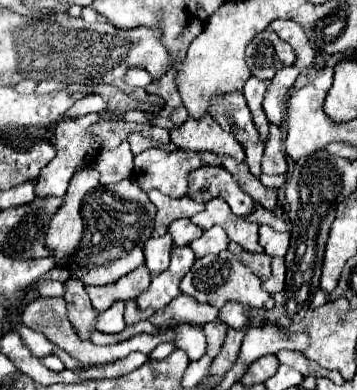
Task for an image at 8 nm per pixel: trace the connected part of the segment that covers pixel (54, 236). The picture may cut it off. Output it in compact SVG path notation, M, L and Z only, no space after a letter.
M88 167L86 171L78 171L74 179L70 179L66 201L50 221L50 229L46 235L46 247L54 249L54 259L58 267L70 267L70 277L80 279L84 285L108 285L116 283L120 277L128 275L136 267L144 263L144 243L154 233L154 215L156 207L150 203L148 195L138 187L134 179L124 179L110 187L102 187L98 181L98 171Z

